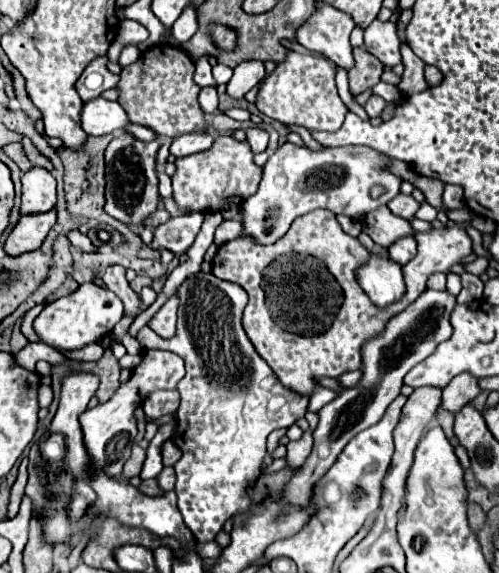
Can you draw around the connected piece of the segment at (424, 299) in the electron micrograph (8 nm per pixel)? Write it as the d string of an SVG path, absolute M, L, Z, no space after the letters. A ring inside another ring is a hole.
M426 289L412 305L408 305L402 313L392 317L386 323L386 329L372 337L362 347L362 379L356 387L344 389L338 393L334 401L324 405L318 411L318 427L314 429L314 449L304 461L304 465L292 475L286 483L282 507L294 505L298 509L306 509L312 497L312 489L316 481L334 465L346 443L358 435L362 429L378 423L386 413L388 405L400 395L400 387L404 385L404 375L424 361L434 349L452 335L450 313L456 305L456 297L446 291L430 291Z

